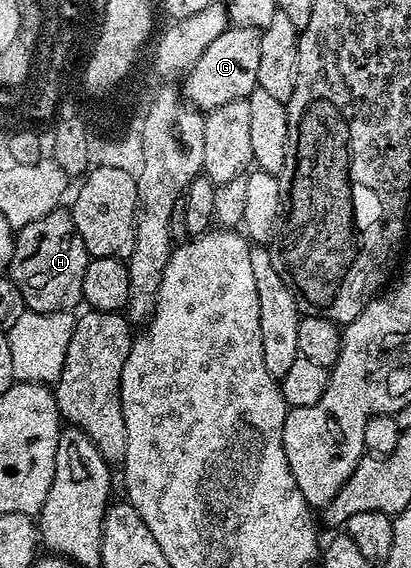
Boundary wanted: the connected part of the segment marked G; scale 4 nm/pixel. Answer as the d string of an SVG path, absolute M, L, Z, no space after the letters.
M233 25L224 30L218 40L210 43L210 48L198 56L196 63L183 75L182 94L191 105L201 112L217 110L222 104L246 100L258 89L258 48L260 30L251 26Z

